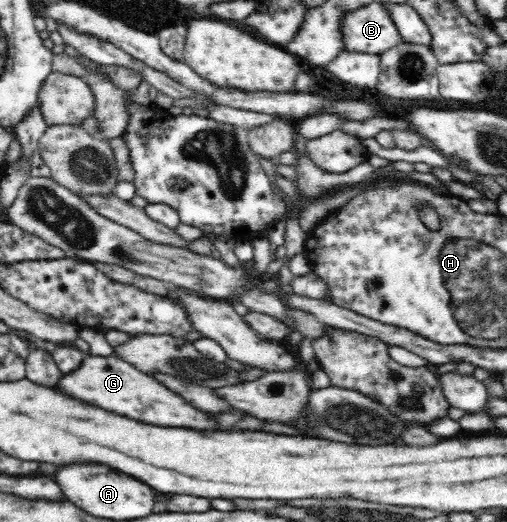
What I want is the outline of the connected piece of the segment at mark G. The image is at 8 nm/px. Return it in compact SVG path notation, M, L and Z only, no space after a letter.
M87 355L87 359L83 359L83 365L79 369L61 375L61 379L57 381L57 389L73 399L97 405L107 411L115 411L135 421L159 426L183 426L197 431L220 430L216 421L208 417L207 412L193 407L183 397L159 384L152 375L139 371L116 355L108 357Z

